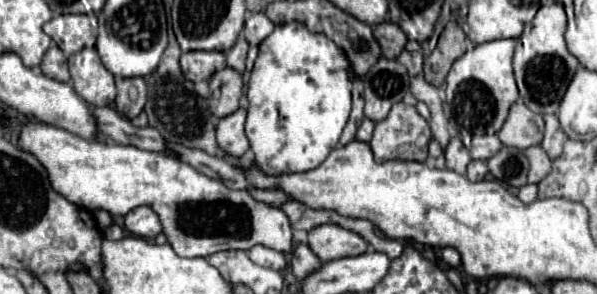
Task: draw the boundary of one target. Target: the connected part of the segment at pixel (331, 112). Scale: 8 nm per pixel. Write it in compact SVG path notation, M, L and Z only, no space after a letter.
M283 23L259 45L259 55L255 59L249 89L247 89L247 125L245 133L255 153L255 165L265 175L285 175L301 173L319 167L331 149L337 147L343 127L347 125L351 113L351 85L353 71L347 61L345 51L323 33L311 33L303 23Z

